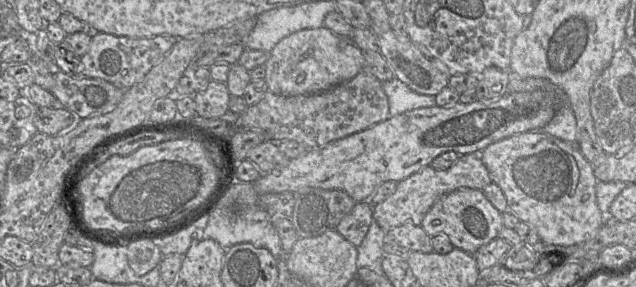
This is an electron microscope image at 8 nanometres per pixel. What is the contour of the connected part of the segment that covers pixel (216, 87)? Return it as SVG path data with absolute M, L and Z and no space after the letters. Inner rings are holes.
M211 80L207 87L195 92L196 114L203 118L217 118L229 111L230 93L226 83Z

